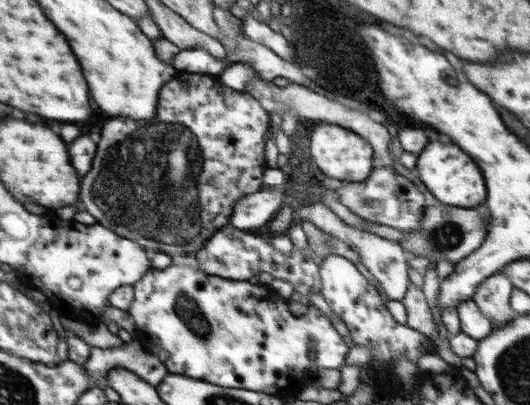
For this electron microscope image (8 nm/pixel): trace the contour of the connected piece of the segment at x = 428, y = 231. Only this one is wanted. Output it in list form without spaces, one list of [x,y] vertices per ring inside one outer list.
[[[441,203],[440,206],[428,206],[425,208],[425,218],[423,226],[415,234],[405,233],[405,239],[397,241],[405,254],[407,252],[415,254],[421,264],[431,263],[437,266],[436,261],[447,259],[453,264],[462,262],[477,251],[485,242],[487,229],[485,228],[485,217],[481,211],[474,208],[461,208],[449,206]]]

